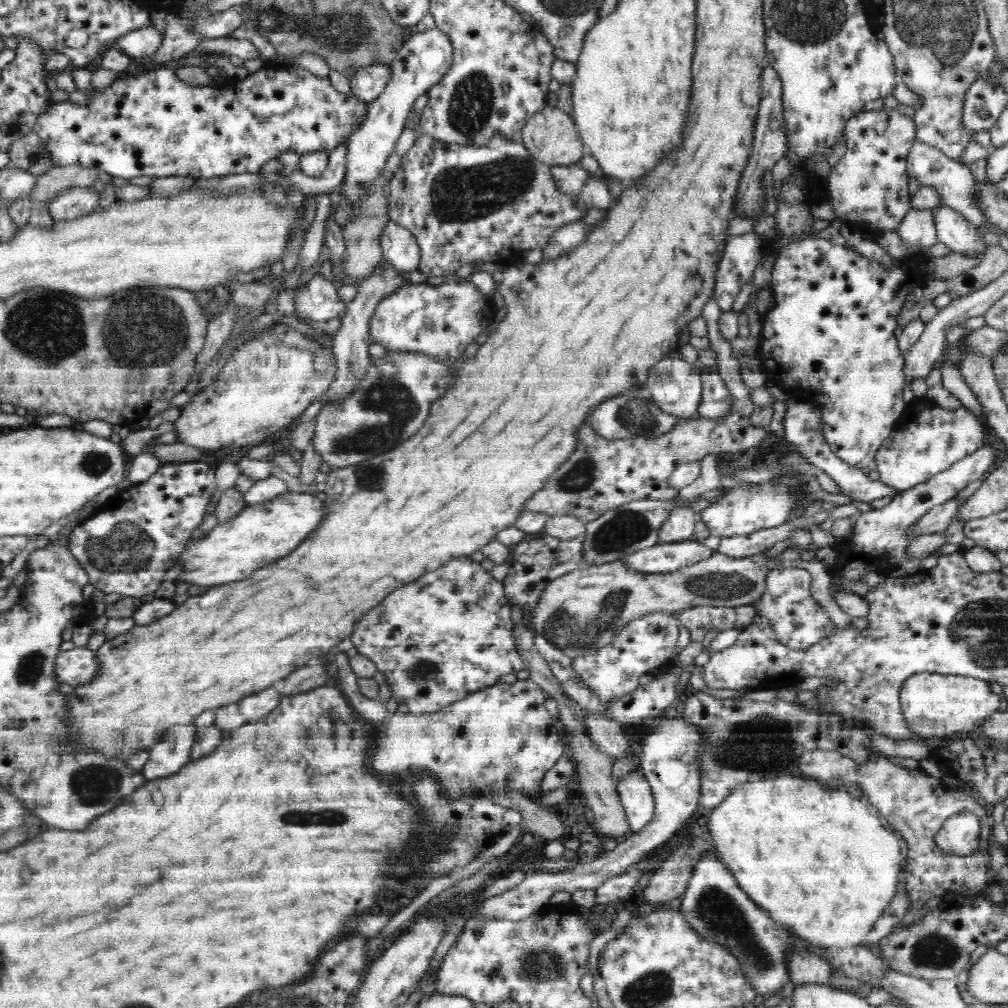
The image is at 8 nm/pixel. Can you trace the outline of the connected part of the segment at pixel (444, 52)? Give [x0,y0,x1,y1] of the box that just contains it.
[339,27,452,211]

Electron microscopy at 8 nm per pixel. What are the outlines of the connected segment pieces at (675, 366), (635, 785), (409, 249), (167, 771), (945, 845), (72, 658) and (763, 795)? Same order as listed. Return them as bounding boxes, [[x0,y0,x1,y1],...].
[[645,356,703,419],[618,769,655,833],[380,222,421,275],[142,724,197,781],[934,810,980,856],[56,647,100,688],[707,773,903,949]]

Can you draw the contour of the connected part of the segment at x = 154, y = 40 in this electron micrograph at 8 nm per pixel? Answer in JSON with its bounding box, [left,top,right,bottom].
[116,20,164,62]

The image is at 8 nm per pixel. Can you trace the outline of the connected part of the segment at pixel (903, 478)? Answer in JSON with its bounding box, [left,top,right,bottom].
[876,398,986,492]

